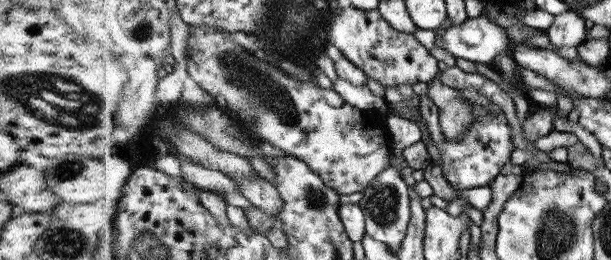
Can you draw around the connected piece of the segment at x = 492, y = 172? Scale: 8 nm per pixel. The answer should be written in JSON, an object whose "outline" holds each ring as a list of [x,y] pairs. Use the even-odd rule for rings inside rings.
{"outline":[[[473,88],[459,90],[465,103],[471,107],[471,113],[475,115],[473,126],[463,132],[461,138],[444,138],[443,142],[437,145],[439,157],[441,157],[441,168],[443,175],[453,188],[471,189],[477,186],[487,186],[501,171],[505,163],[509,163],[511,153],[515,149],[511,127],[508,126],[507,117],[501,107],[492,102],[485,94]]]}

